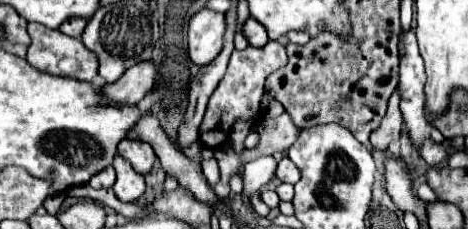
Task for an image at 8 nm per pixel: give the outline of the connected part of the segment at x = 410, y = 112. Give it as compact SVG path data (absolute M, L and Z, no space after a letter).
M412 28L402 32L402 42L404 42L404 54L400 56L398 92L400 92L400 110L402 110L402 118L404 118L404 128L406 128L414 148L420 148L420 142L424 142L424 140L444 142L446 138L440 134L440 130L436 130L432 124L428 124L428 120L424 116L424 82L426 82L426 74L424 74L424 62L422 62L420 54L418 54L416 34L414 34Z

